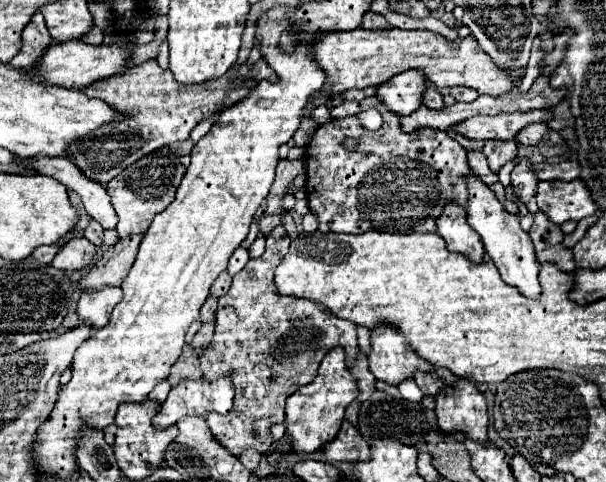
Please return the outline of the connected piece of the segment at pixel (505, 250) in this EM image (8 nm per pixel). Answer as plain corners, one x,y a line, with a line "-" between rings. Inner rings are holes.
474,174
468,176
468,190
470,190
470,200
468,200
468,224
480,234
486,256
494,262
494,266
498,268
502,280
510,286
514,286
520,294
524,294
526,298
538,298
540,296
540,284
538,284
538,272
540,272
540,264
536,264
534,260
534,246
530,236
520,228
520,222
516,216
508,214
502,206
502,202
498,202
498,198
494,196
494,192
482,184

